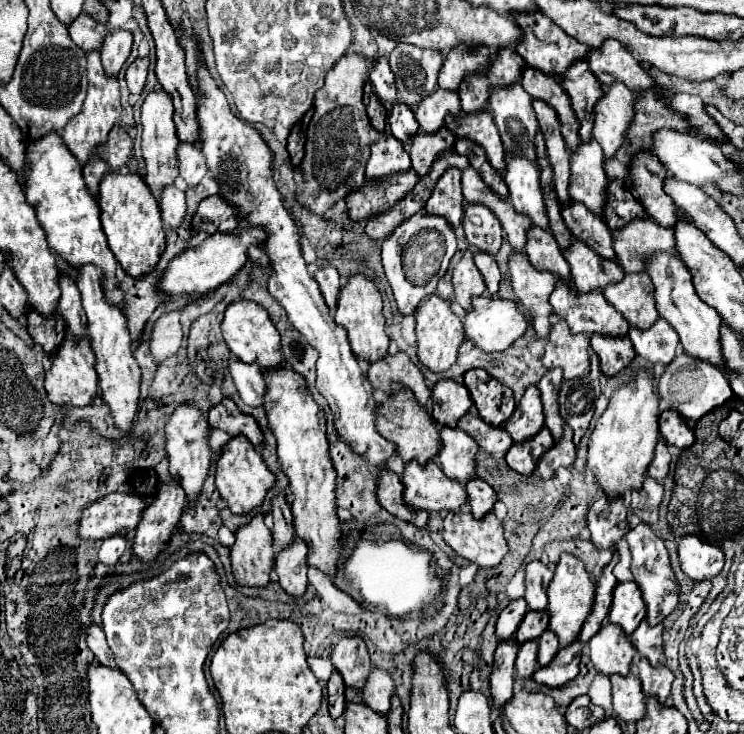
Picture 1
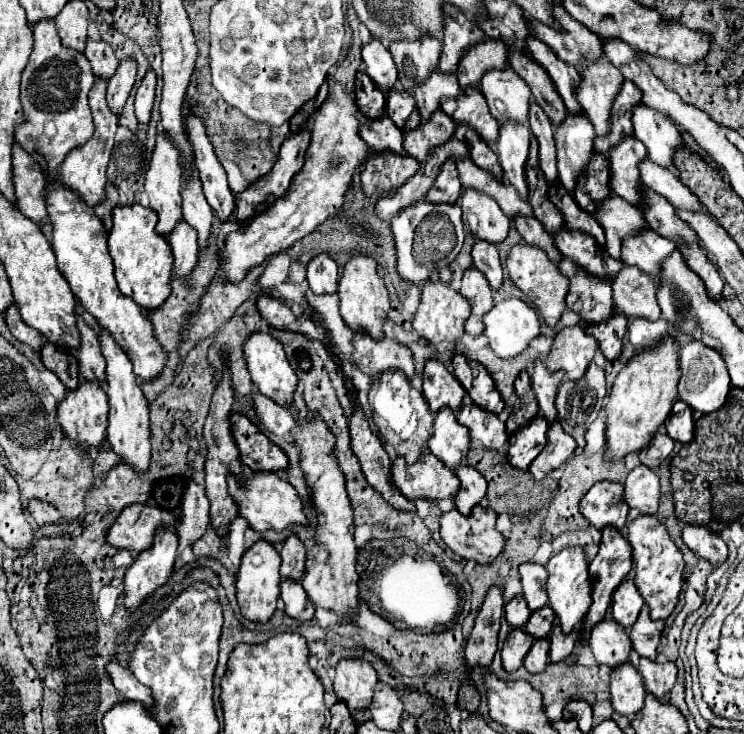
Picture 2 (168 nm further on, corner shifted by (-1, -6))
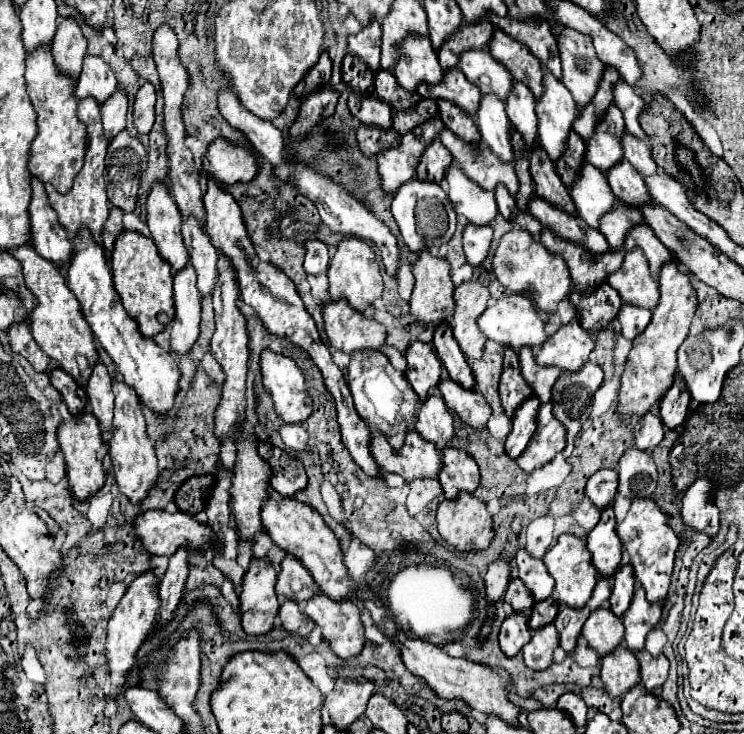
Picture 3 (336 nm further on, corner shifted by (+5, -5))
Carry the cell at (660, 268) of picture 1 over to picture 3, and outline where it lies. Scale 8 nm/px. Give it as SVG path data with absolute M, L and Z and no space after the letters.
M617 202L617 206L613 206L613 210L605 218L601 218L601 234L607 238L613 252L623 250L625 236L639 224L647 224L641 210L633 210L631 206Z

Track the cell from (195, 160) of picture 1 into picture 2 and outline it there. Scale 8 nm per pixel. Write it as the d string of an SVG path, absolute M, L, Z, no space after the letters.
M197 175L183 187L181 195L183 195L183 217L197 231L199 249L205 249L209 245L209 235L213 225L213 209L209 207L203 195L201 181Z

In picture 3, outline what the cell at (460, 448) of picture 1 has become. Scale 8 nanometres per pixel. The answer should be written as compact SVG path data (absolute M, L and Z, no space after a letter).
M431 394L421 404L415 428L425 440L429 440L433 444L439 444L441 440L447 444L451 442L453 430L455 430L453 428L453 416L447 410L447 406L439 394Z

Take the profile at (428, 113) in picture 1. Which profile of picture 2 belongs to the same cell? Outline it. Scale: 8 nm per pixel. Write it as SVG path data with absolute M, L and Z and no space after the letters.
M435 69L429 77L427 83L421 83L415 87L413 95L417 101L417 109L421 113L421 121L425 123L435 109L439 109L441 97L457 97L459 93L459 83L455 75L441 75L439 69Z

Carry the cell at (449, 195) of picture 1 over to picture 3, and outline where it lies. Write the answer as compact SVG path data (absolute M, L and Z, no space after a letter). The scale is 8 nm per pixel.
M437 138L421 156L421 164L417 166L417 178L421 182L439 184L445 178L451 162L453 162L453 156L449 154L449 150L445 150L441 140Z

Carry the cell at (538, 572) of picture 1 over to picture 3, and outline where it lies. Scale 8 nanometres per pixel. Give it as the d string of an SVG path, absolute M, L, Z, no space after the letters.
M519 550L515 556L515 562L519 566L519 578L523 580L523 584L529 588L531 596L535 602L547 600L553 592L553 578L547 574L547 568L543 564L543 560L531 558L525 550Z

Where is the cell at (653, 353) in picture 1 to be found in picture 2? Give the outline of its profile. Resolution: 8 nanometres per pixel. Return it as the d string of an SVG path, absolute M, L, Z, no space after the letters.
M631 319L627 331L629 331L629 341L633 343L633 347L643 349L643 347L657 345L667 335L669 323L665 319L657 319L657 321Z

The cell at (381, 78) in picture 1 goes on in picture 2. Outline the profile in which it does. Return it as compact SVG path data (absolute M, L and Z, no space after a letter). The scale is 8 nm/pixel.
M373 39L361 47L361 57L367 65L365 73L377 83L383 93L387 93L397 83L397 69L389 49L379 39Z

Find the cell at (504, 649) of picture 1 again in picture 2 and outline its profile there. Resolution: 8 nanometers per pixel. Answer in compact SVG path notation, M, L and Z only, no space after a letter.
M513 629L513 631L507 635L505 643L503 643L503 651L501 651L503 667L505 667L509 673L517 671L517 669L521 667L525 655L527 655L527 651L531 649L531 645L533 645L533 639L531 639L531 635L527 635L527 631L523 631L523 629Z

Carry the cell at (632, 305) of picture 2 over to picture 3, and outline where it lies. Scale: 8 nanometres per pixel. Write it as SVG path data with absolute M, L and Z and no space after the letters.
M641 250L627 252L623 266L609 276L607 284L619 292L625 304L647 310L653 310L659 304L659 286L657 280L651 278L649 264Z

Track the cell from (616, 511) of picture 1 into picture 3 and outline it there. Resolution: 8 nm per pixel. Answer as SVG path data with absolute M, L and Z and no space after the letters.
M601 470L595 472L587 486L585 496L591 500L591 504L599 510L605 510L613 504L613 498L617 494L617 472L615 470Z

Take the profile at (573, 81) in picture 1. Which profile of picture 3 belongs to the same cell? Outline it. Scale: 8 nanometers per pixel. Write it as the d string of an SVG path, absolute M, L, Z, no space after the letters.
M509 16L497 18L497 28L507 32L517 42L525 44L547 68L555 78L561 78L561 60L557 54L557 40L553 34L549 34L547 26L537 26L537 22L525 22L525 20L513 20Z

